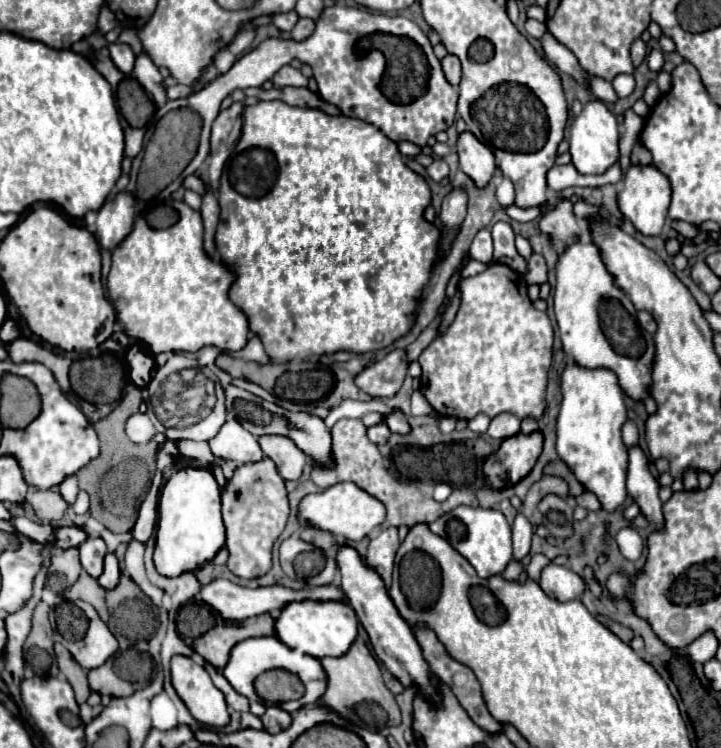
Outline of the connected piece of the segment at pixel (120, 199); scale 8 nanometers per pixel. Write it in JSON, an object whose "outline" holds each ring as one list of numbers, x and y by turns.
{"outline":[[125,192,103,204,95,222,95,236,107,252,113,252,133,232,135,210,135,198]]}

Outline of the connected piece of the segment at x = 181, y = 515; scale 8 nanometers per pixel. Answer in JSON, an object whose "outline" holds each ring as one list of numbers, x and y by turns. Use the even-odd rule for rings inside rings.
{"outline":[[181,468,175,472,161,490,157,516,157,538,155,538,155,566,163,576,179,576,181,572,193,572,195,568,209,562,225,544,225,526,221,520,221,498,219,486,211,470,205,468]]}

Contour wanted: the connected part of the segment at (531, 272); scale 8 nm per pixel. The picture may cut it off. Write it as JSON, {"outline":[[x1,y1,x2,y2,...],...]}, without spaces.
{"outline":[[531,254,529,264,527,264,527,272,523,274,523,278,525,278,527,286,547,282,547,266,545,266,545,260,541,254]]}

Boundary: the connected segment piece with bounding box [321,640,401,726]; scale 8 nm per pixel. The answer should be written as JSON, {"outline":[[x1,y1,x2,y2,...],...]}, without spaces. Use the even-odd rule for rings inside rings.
{"outline":[[357,640,349,648,349,652,341,658,321,658,321,664,327,672,327,690,321,698,321,702,325,706,329,706,331,710,335,710,335,712,339,712,341,716,347,718,347,716,353,714,353,708,357,704,361,704,365,700,371,700,371,702,377,702,389,714,389,726,399,726,401,724,401,712,399,712,399,706,395,702,395,696,385,686,379,664,377,664,377,660,373,658,373,654,369,652,369,648,363,640]]}

